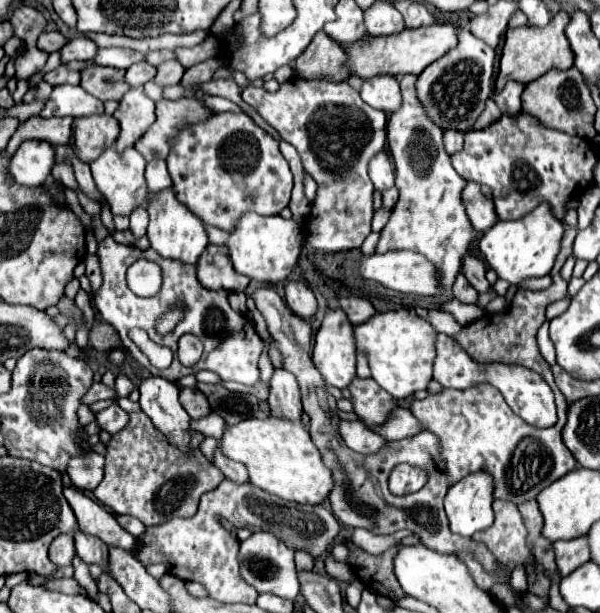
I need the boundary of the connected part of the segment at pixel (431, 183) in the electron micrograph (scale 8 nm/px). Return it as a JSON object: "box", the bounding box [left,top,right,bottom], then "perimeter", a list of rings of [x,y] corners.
{"box":[377,75,475,293],"perimeter":[[[413,75],[401,77],[403,103],[387,123],[387,143],[397,167],[395,185],[399,187],[401,197],[393,207],[389,223],[381,231],[377,251],[411,249],[425,255],[435,265],[441,289],[451,293],[455,277],[461,273],[463,257],[475,239],[461,197],[467,181],[451,167],[451,159],[443,149],[443,131],[423,115],[415,95],[415,79],[417,77]]]}

